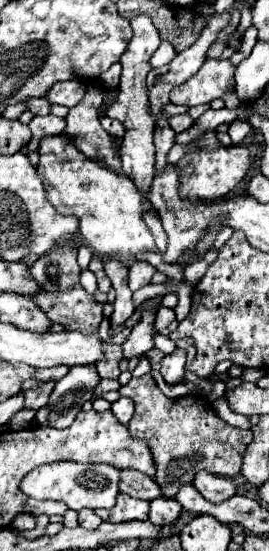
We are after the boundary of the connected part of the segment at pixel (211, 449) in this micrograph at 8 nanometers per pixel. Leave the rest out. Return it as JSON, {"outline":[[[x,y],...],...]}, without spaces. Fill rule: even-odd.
{"outline":[[[149,374],[141,378],[131,378],[125,386],[119,388],[119,394],[135,402],[135,414],[127,428],[131,436],[147,442],[157,470],[155,482],[161,488],[163,498],[175,498],[179,486],[193,484],[193,478],[199,470],[207,470],[211,474],[227,478],[233,478],[241,472],[243,452],[253,440],[253,434],[251,430],[241,430],[223,422],[205,398],[167,398]]]}

